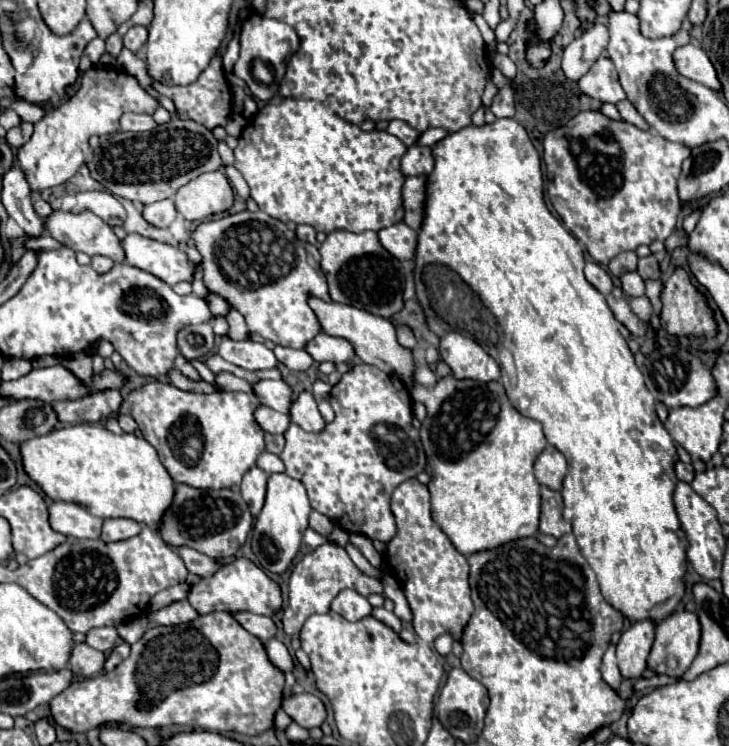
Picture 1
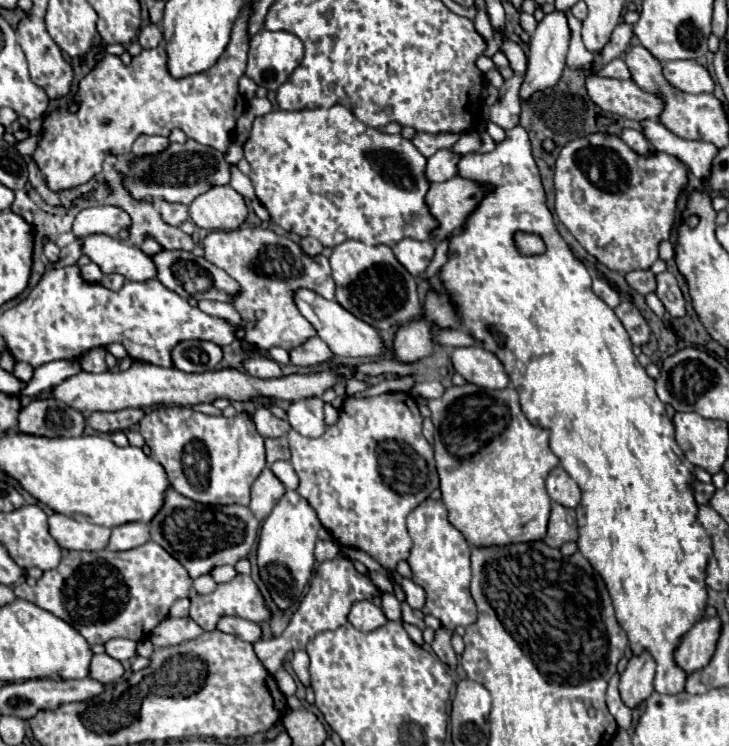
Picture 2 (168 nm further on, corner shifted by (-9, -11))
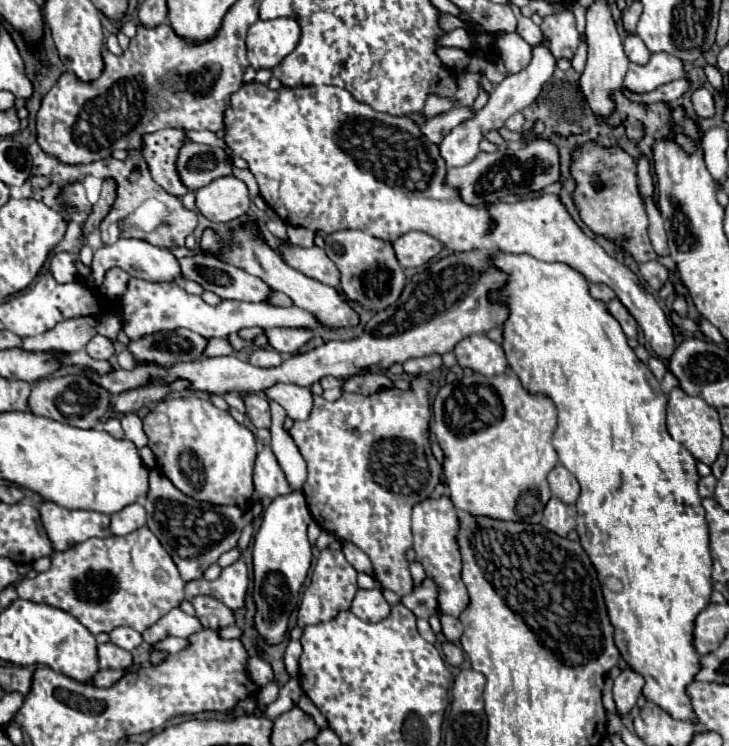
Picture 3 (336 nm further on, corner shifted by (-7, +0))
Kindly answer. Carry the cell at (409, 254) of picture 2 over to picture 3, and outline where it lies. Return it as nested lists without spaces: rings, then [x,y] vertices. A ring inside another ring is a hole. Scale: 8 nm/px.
[[[410,231],[392,245],[402,267],[420,267],[442,251],[442,243],[422,231]]]

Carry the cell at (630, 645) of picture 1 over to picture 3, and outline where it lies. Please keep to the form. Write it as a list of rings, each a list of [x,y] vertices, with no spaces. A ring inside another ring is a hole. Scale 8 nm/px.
[[[624,667],[622,673],[614,679],[614,701],[620,715],[626,715],[638,701],[638,695],[642,693],[642,675],[634,673],[630,667]]]

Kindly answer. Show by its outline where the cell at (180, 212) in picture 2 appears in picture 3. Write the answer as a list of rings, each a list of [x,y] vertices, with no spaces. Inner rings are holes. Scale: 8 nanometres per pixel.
[[[162,129],[142,137],[142,147],[140,147],[152,179],[166,193],[176,197],[184,197],[188,193],[188,189],[180,183],[174,165],[182,141],[186,141],[186,137],[180,129]]]

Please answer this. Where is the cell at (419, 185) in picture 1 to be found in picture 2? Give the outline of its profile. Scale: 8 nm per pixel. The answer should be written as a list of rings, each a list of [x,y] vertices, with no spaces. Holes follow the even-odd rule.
[[[456,176],[442,184],[432,184],[426,196],[430,212],[440,222],[440,228],[434,230],[436,242],[460,228],[468,216],[480,206],[482,198],[492,192],[492,186],[478,184],[470,178]]]

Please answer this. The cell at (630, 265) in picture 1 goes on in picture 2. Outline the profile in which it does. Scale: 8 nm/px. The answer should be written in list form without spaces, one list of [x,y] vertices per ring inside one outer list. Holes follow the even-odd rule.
[[[636,270],[636,272],[628,272],[626,274],[626,282],[630,284],[632,290],[640,292],[640,294],[650,294],[656,290],[656,276],[650,270]]]

